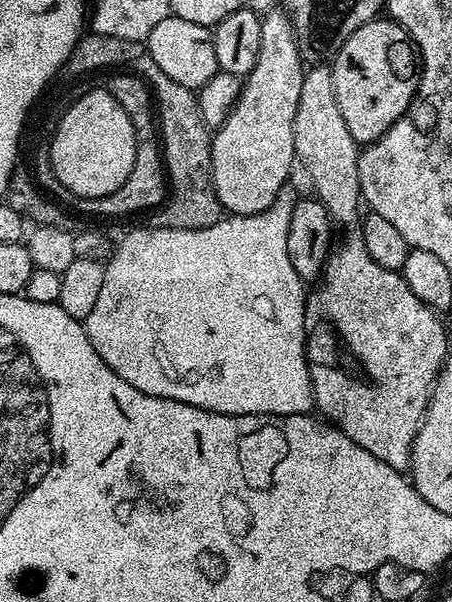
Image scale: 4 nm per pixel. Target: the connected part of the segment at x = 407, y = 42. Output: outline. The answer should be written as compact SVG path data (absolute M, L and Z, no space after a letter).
M390 17L361 24L343 47L334 51L330 67L337 108L341 108L345 128L357 143L376 142L416 101L420 72L417 51L407 33Z

